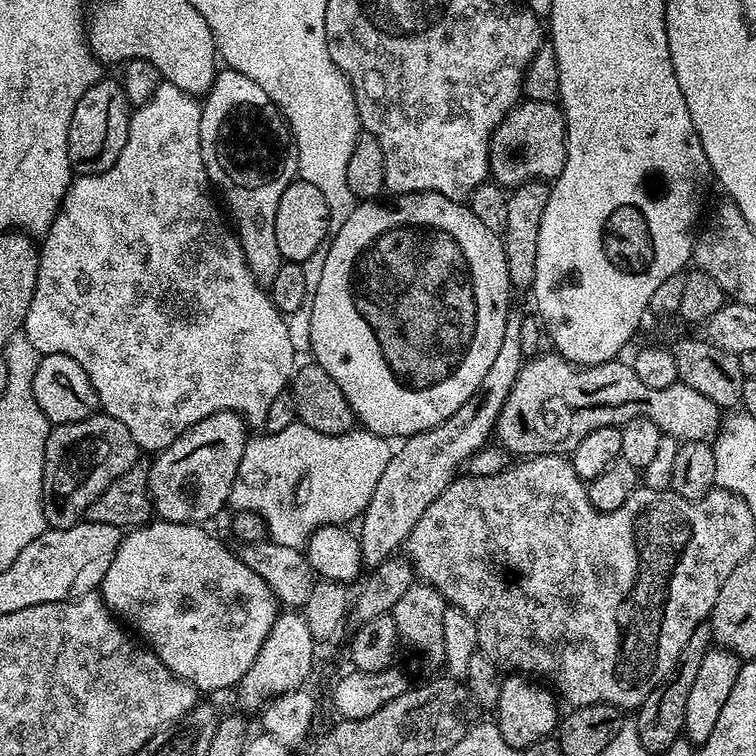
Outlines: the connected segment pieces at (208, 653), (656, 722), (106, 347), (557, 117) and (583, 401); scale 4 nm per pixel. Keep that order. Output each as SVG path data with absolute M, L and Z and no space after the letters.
M159 518L131 529L121 539L118 550L114 554L114 560L110 562L110 570L106 570L98 589L99 596L103 598L105 606L112 612L112 615L123 621L174 675L194 685L201 693L220 692L223 688L235 689L239 685L246 670L254 666L254 658L258 658L258 650L262 650L262 642L266 642L266 634L270 634L270 626L274 626L278 615L278 601L272 595L270 588L266 586L266 582L262 582L262 578L258 578L258 574L254 574L254 570L250 570L250 566L246 566L233 549L231 552L226 545L220 544L219 538L211 536L206 529L207 527L199 524L175 524Z
M705 622L690 634L688 644L682 646L680 661L676 663L672 673L652 691L640 704L634 719L638 726L638 734L642 742L654 754L663 754L670 742L681 739L684 730L684 719L686 718L686 694L690 694L690 686L694 686L694 678L702 667L702 658L706 658L708 649L713 647L711 623Z
M167 82L160 83L152 97L133 111L126 146L122 146L118 162L114 162L110 170L93 176L77 175L68 185L68 192L48 231L43 233L38 248L40 261L36 285L30 298L30 310L26 310L22 325L23 335L28 337L37 352L43 355L66 354L82 366L97 391L103 415L118 418L118 422L130 430L130 438L134 438L136 445L149 454L161 452L170 446L170 442L174 442L174 438L194 426L194 422L202 422L202 418L210 418L210 414L239 412L249 425L263 425L266 410L270 410L270 402L274 402L274 398L278 398L278 394L289 387L292 374L298 367L294 346L290 346L289 321L275 308L272 297L254 278L254 274L250 274L250 266L242 254L242 246L236 239L235 231L226 223L222 212L220 217L220 212L212 201L214 192L202 158L200 141L201 107L201 101L189 92L178 90L178 86Z
M529 100L517 103L488 140L488 171L495 183L511 190L529 182L552 182L562 174L568 153L568 131L559 103Z
M541 354L531 357L520 369L518 378L510 390L510 398L506 398L506 406L502 406L502 414L496 423L495 439L499 447L516 458L533 456L554 456L571 454L590 434L592 430L603 428L620 428L634 418L650 418L654 426L666 436L672 436L678 442L712 442L720 434L722 427L722 410L706 394L698 394L690 386L679 382L666 386L666 390L653 390L645 386L634 374L631 363L617 358L601 364L572 364L559 354Z

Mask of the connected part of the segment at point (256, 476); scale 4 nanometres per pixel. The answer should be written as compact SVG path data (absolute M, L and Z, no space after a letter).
M302 423L286 426L286 430L268 432L249 439L244 447L242 462L228 495L228 504L237 512L256 512L266 522L271 543L303 549L314 530L327 524L347 525L364 515L374 486L378 486L394 448L385 437L367 430L353 430L346 434L318 434Z

